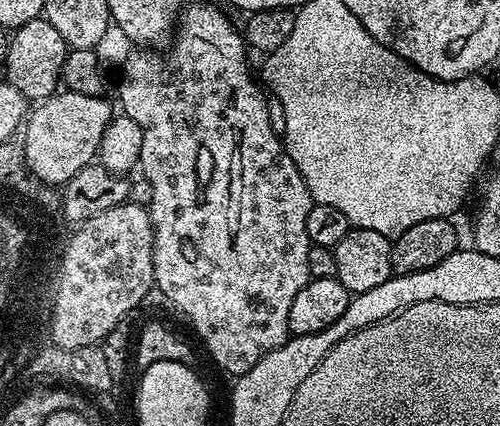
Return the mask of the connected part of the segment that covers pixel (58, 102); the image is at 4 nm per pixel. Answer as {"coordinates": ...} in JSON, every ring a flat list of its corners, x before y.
{"coordinates":[[56,91,44,97,30,110,21,133,23,154,29,171,46,185,66,186,77,171,96,160,99,144,113,116,106,96,77,95,70,91]]}

